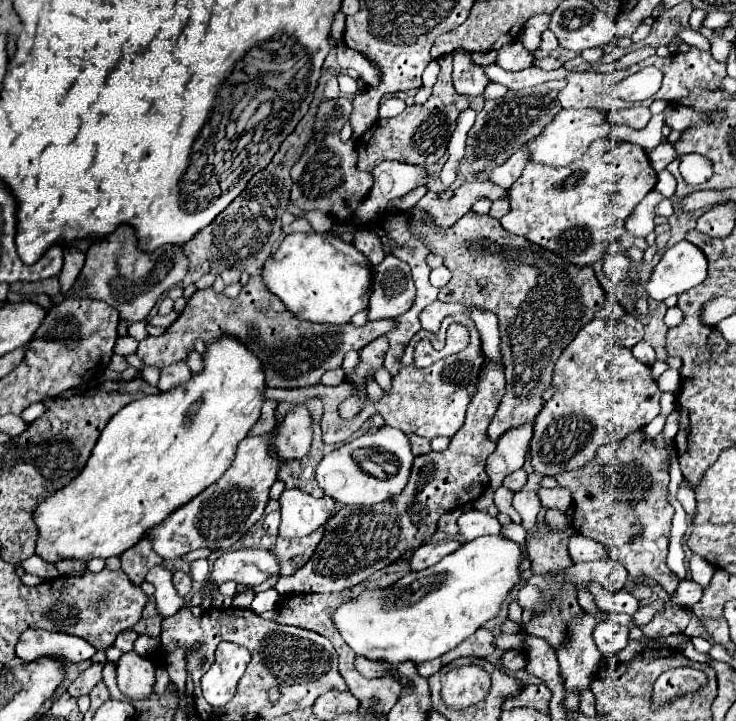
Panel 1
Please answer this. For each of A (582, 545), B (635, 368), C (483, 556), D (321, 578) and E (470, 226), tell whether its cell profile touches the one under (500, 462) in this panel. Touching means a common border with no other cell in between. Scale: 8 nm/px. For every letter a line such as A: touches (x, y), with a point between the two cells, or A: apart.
A: apart
B: touches (531, 439)
C: apart
D: touches (485, 464)
E: touches (514, 427)

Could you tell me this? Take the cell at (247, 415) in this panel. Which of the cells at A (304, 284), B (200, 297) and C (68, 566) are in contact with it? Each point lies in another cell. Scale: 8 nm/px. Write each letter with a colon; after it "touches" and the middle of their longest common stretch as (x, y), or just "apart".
A: apart
B: touches (249, 349)
C: touches (71, 557)

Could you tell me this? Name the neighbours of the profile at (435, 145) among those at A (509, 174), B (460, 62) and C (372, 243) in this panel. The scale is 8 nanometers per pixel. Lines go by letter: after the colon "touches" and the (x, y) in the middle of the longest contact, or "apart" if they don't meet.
A: apart
B: touches (455, 89)
C: apart

